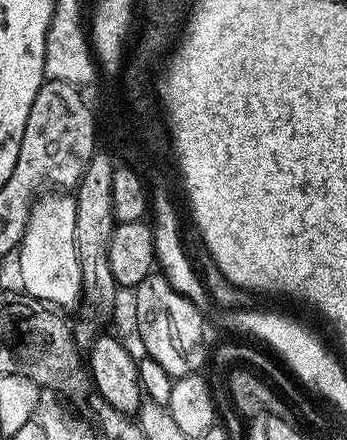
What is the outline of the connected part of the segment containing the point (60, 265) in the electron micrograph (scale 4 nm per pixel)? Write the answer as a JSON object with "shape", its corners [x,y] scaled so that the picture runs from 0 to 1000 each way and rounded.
{"shape":[[[127,441],[92,470],[69,539],[58,545],[58,645],[78,670],[124,682],[164,702],[207,700],[233,689],[236,611],[225,605],[225,568],[213,568],[213,491],[219,459],[196,441]]]}

